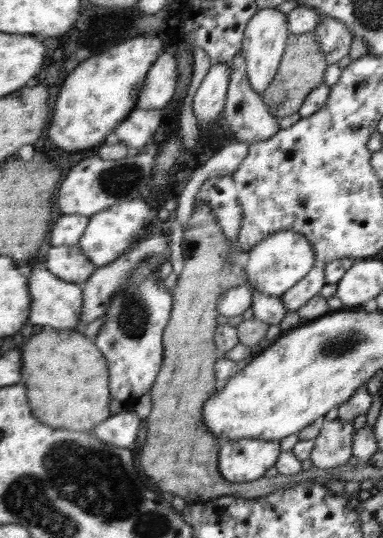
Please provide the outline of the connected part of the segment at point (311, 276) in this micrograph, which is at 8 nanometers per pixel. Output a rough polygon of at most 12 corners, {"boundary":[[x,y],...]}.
{"boundary":[[314,265],[304,279],[281,296],[297,311],[326,283],[325,266]]}

